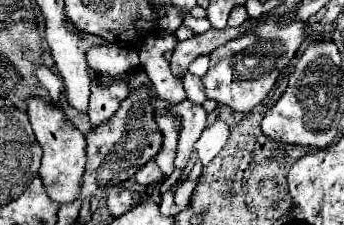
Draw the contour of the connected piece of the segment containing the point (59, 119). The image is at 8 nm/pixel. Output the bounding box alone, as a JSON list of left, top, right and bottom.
[25,96,85,204]

